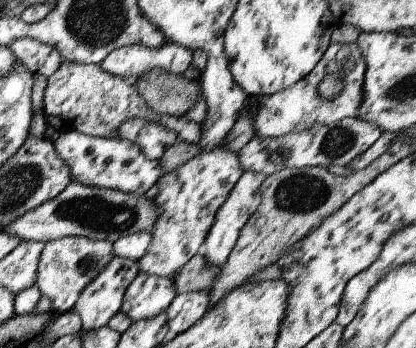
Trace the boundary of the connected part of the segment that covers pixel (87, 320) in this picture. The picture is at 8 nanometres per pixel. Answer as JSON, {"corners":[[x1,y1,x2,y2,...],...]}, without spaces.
{"corners":[[114,256,113,259,107,263,107,266,103,267,99,275,92,281,89,281,88,285,84,286,84,289,77,297,76,303,74,303,72,311,80,316,82,329,91,331,91,329,106,326,107,321,111,317,114,317,115,313,121,311,120,306,122,305,126,288,139,272,139,265,135,261]]}

